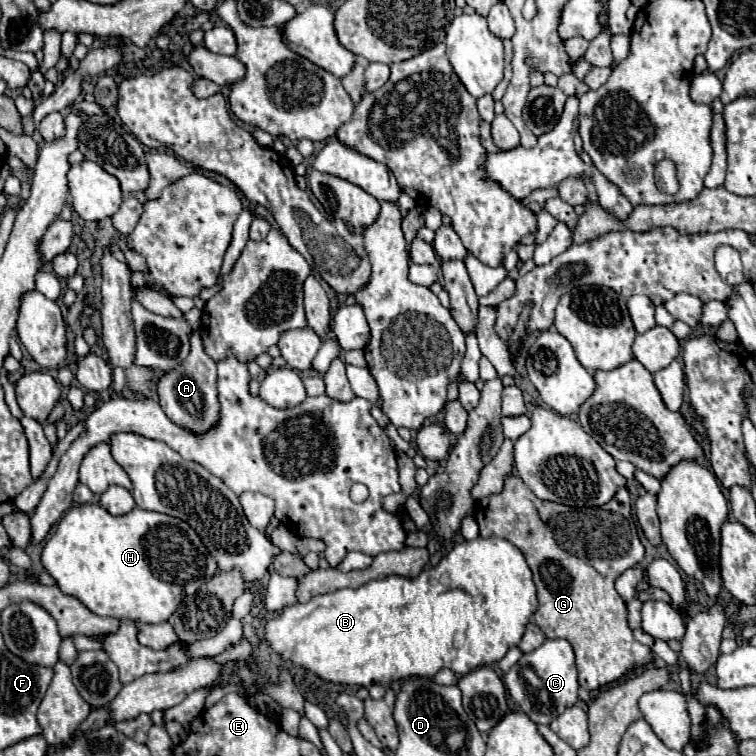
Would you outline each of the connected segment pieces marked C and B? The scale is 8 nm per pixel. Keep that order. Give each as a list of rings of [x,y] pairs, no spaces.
[[[546,639],[538,649],[522,655],[520,661],[504,675],[504,685],[514,703],[538,725],[550,725],[566,707],[578,703],[578,673],[574,651],[566,639]]]
[[[478,537],[478,539],[472,539],[472,541],[456,543],[452,547],[452,551],[446,557],[442,557],[442,561],[436,567],[428,567],[416,577],[390,575],[382,581],[370,581],[370,583],[366,583],[358,589],[340,589],[336,593],[316,595],[308,603],[290,605],[290,607],[284,609],[284,613],[280,617],[266,623],[266,639],[272,645],[272,649],[282,655],[282,659],[290,659],[290,661],[298,663],[300,667],[316,673],[318,677],[322,677],[326,681],[344,683],[344,685],[362,685],[362,687],[370,687],[370,685],[378,683],[378,685],[390,687],[394,681],[402,681],[402,679],[408,679],[408,677],[434,677],[442,667],[452,669],[456,675],[466,675],[466,673],[470,673],[478,667],[498,663],[510,647],[516,647],[520,643],[520,639],[526,631],[526,625],[528,625],[530,617],[534,615],[536,607],[538,607],[536,587],[532,583],[530,567],[526,565],[526,559],[520,553],[520,549],[516,549],[510,541],[500,539],[500,537],[488,537],[488,539]]]

